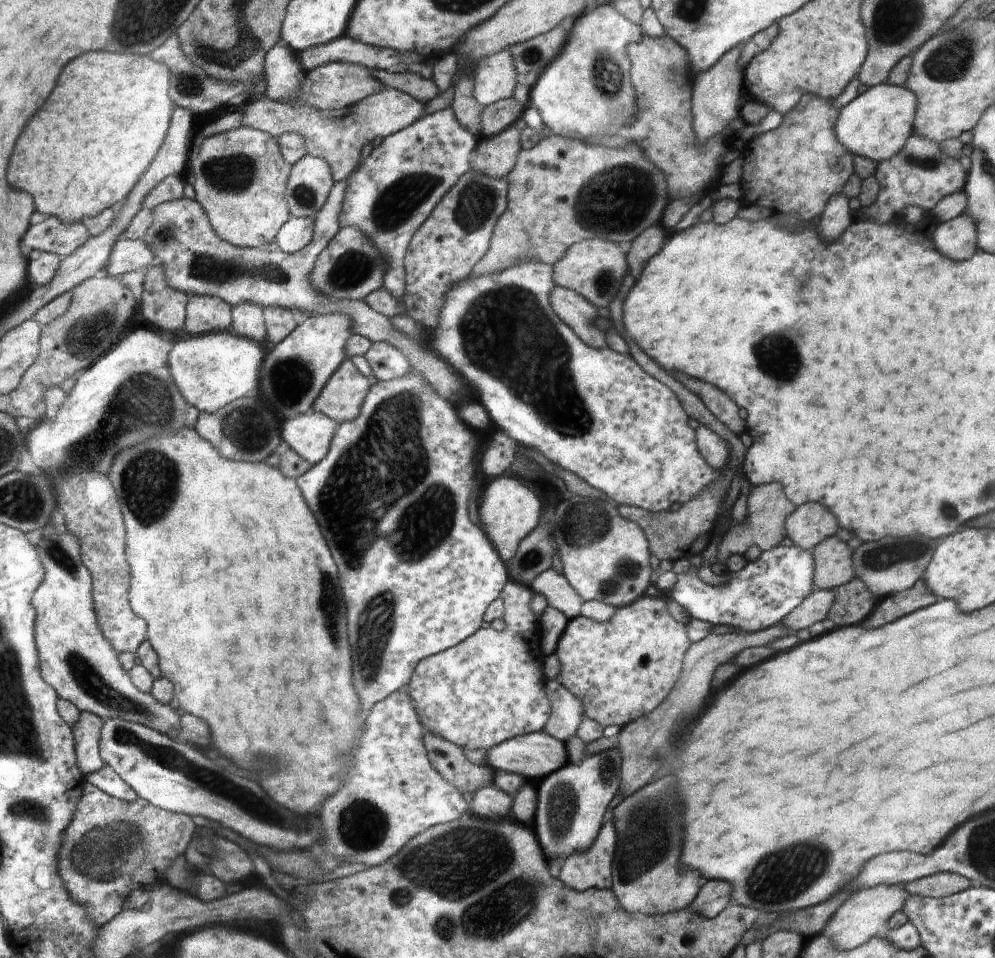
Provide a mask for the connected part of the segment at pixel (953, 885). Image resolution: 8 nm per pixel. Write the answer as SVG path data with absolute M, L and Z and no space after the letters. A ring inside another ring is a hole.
M941 872L903 885L910 895L942 898L966 891L972 884L968 877L953 873Z

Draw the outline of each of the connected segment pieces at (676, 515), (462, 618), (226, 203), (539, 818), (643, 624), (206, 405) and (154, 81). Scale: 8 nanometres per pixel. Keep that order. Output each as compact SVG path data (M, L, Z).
M706 412L706 427L726 440L731 449L732 458L722 468L721 476L716 481L713 481L706 489L703 489L694 499L682 505L678 511L652 512L628 505L618 506L622 516L630 521L634 521L643 529L648 542L651 544L652 554L656 555L660 561L666 559L673 562L680 554L684 554L684 552L686 554L700 554L708 546L710 534L714 530L714 524L716 524L716 518L718 518L718 511L722 508L722 502L724 502L727 489L730 486L732 478L738 473L739 468L743 467L743 460L747 448L742 444L739 436L734 434L726 424L720 422L712 412Z
M412 370L408 371L407 375L389 381L374 381L371 391L363 400L359 415L351 421L339 424L326 458L312 465L310 470L297 478L302 496L310 506L310 510L314 512L322 528L322 534L330 546L338 566L339 584L344 588L344 600L348 600L348 636L352 636L352 682L356 684L354 688L359 708L364 713L370 712L376 703L382 702L388 695L405 689L422 659L446 651L447 648L462 643L464 639L474 635L482 626L485 610L501 596L502 589L508 582L507 567L502 564L502 557L496 552L495 546L490 544L486 534L476 524L472 524L468 514L470 502L474 498L479 498L485 484L487 468L482 456L480 440L458 416L456 408L444 400L420 373Z
M242 127L205 141L198 136L189 170L196 176L196 199L205 206L216 232L237 247L266 248L291 218L286 193L291 165L270 133Z
M618 746L616 749L606 749L602 752L583 758L577 765L568 764L567 767L548 775L543 779L537 797L534 822L536 822L536 834L540 836L540 844L544 844L546 856L566 858L575 852L586 851L591 848L599 836L604 824L604 814L608 810L608 804L617 794L622 784L622 753Z
M659 595L656 597L643 596L626 607L616 609L614 616L606 622L599 623L584 617L582 614L576 619L569 620L554 654L554 657L559 660L563 666L561 675L556 680L560 681L566 688L569 688L570 692L573 692L583 702L584 716L598 721L598 724L601 724L604 728L611 724L616 724L616 726L622 728L632 722L632 720L636 720L640 718L640 716L654 711L655 708L671 694L671 691L675 688L675 684L679 682L682 676L684 659L686 659L688 650L690 650L690 640L688 640L686 628L684 628L684 624L680 624L678 620L674 620L674 618L670 616L670 612L668 612L668 600L660 598Z
M233 330L193 335L190 340L182 340L175 346L171 354L171 369L184 396L202 412L210 410L214 413L235 400L259 398L260 366L263 366L267 348L267 345L236 334Z
M88 52L80 56L80 60L74 60L72 64L68 64L68 68L64 70L64 76L60 78L60 88L56 88L56 92L52 94L52 100L48 100L48 104L38 112L38 116L34 116L32 124L28 124L28 128L24 130L24 136L20 136L20 144L16 146L16 152L12 156L12 168L10 168L12 186L18 190L32 192L36 196L38 210L52 217L60 217L67 223L80 221L84 216L96 216L108 207L119 207L135 190L138 183L145 182L144 174L148 173L152 162L156 160L156 156L160 154L160 150L168 140L168 133L172 128L173 116L176 114L177 107L176 102L172 100L172 71L167 64L157 61L151 55Z

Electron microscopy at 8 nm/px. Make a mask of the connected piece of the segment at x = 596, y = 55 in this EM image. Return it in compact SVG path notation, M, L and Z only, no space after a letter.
M611 4L591 6L588 13L573 22L564 52L535 78L529 91L529 105L541 114L551 134L578 139L618 132L636 104L627 48L640 42L643 35L640 25Z

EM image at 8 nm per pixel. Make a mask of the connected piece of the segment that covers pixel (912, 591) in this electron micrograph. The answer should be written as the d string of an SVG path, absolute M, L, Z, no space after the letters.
M920 578L914 587L880 599L873 611L859 622L859 625L862 628L880 628L939 601L939 596L936 596L923 578Z

